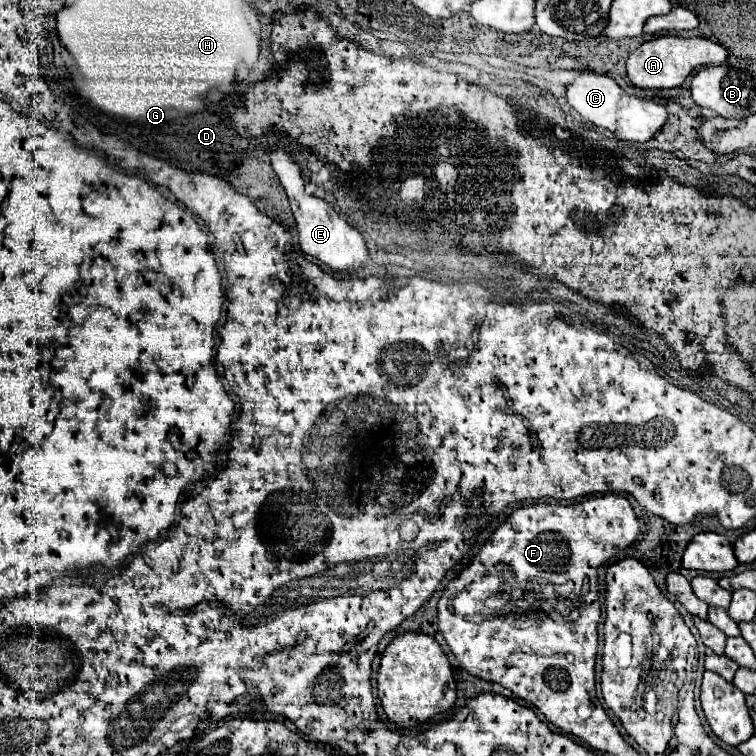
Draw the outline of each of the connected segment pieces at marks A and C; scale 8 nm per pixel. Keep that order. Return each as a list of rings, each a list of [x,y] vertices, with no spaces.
[[[660,36],[652,38],[644,44],[640,44],[628,58],[626,70],[628,78],[636,88],[648,88],[648,90],[662,90],[662,88],[678,88],[684,84],[690,72],[712,66],[712,64],[724,64],[726,62],[726,50],[712,42],[702,38],[680,38],[680,36]]]
[[[580,74],[576,76],[574,84],[570,84],[566,94],[568,104],[588,122],[608,128],[616,134],[620,140],[632,140],[632,142],[646,142],[654,138],[656,132],[662,130],[662,126],[668,120],[668,112],[662,104],[656,104],[652,100],[642,100],[628,96],[610,76],[602,74]]]

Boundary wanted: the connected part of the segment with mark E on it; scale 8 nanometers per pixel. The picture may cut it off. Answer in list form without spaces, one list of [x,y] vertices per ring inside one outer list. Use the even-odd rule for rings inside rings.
[[[272,148],[270,150],[270,162],[272,162],[272,168],[274,168],[280,184],[284,186],[284,190],[288,194],[290,208],[294,212],[298,232],[300,232],[302,252],[318,258],[320,262],[328,264],[334,270],[348,270],[348,268],[356,270],[356,268],[364,266],[368,260],[368,248],[366,248],[362,234],[356,228],[352,228],[346,220],[342,220],[334,212],[330,202],[320,200],[316,196],[308,196],[304,192],[304,178],[302,178],[302,170],[296,164],[296,160],[284,148]]]

